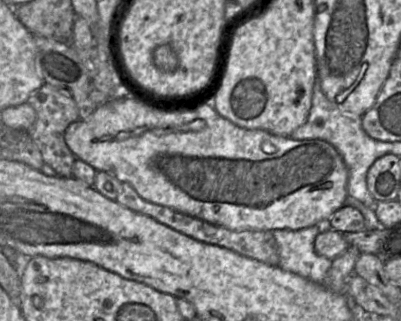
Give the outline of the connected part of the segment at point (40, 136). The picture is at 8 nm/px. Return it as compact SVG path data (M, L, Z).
M44 84L29 101L36 112L36 121L26 131L39 149L43 161L60 177L71 177L72 166L77 159L64 140L66 128L79 119L79 112L70 92L64 88Z

